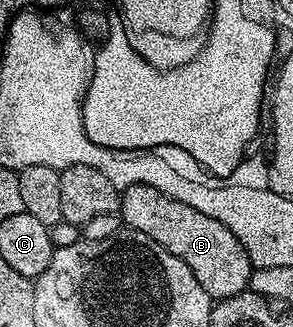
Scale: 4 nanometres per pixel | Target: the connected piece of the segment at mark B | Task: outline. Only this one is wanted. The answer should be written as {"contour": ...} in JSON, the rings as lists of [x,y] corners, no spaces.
{"contour":[[[133,184],[121,189],[120,196],[146,196],[148,238],[164,246],[168,254],[176,254],[215,301],[227,300],[249,289],[252,265],[244,246],[228,226],[216,222],[216,218],[208,218],[208,214],[200,214],[200,210],[192,210],[192,206],[184,206],[184,202],[156,190],[156,186]]]}

